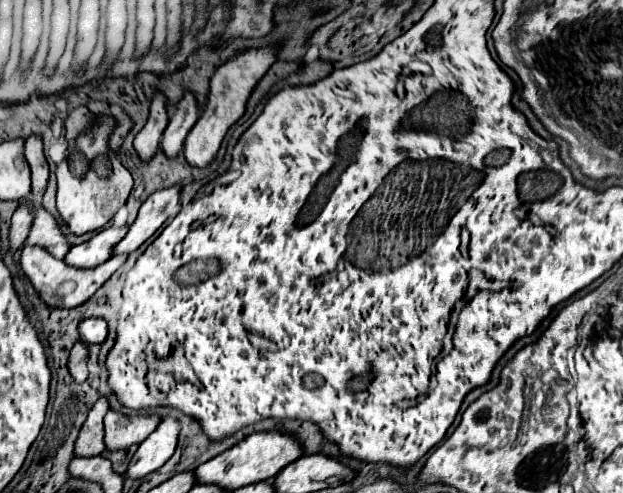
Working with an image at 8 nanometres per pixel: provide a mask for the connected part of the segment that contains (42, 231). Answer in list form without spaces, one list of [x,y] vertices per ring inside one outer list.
[[[36,206],[36,218],[34,218],[34,226],[28,234],[26,240],[30,246],[40,246],[46,248],[48,252],[54,254],[54,258],[64,260],[64,256],[70,250],[70,244],[66,242],[64,234],[60,232],[58,222],[54,220],[54,216],[50,212],[46,212],[42,206]]]

